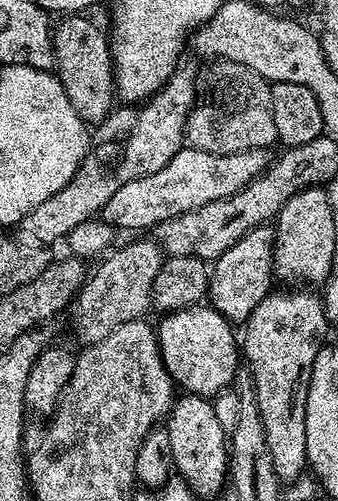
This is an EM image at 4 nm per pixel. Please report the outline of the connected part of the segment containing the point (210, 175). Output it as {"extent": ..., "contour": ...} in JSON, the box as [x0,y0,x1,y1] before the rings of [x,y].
{"extent":[101,148,273,232],"contour":[[[190,148],[181,149],[177,156],[173,156],[173,160],[169,160],[169,164],[165,164],[165,168],[161,168],[161,172],[153,172],[153,176],[141,176],[141,180],[133,180],[125,184],[125,188],[117,188],[109,204],[105,204],[101,217],[119,232],[150,231],[165,220],[181,216],[193,208],[201,208],[201,204],[233,196],[237,191],[245,189],[271,165],[273,158],[269,155],[267,150],[214,154]]]}

